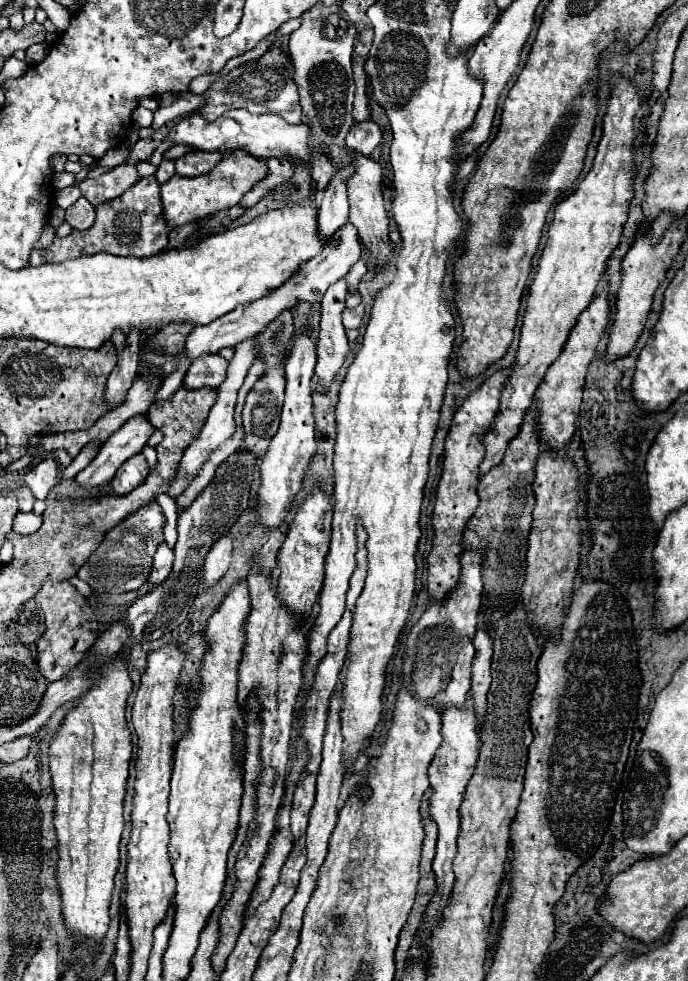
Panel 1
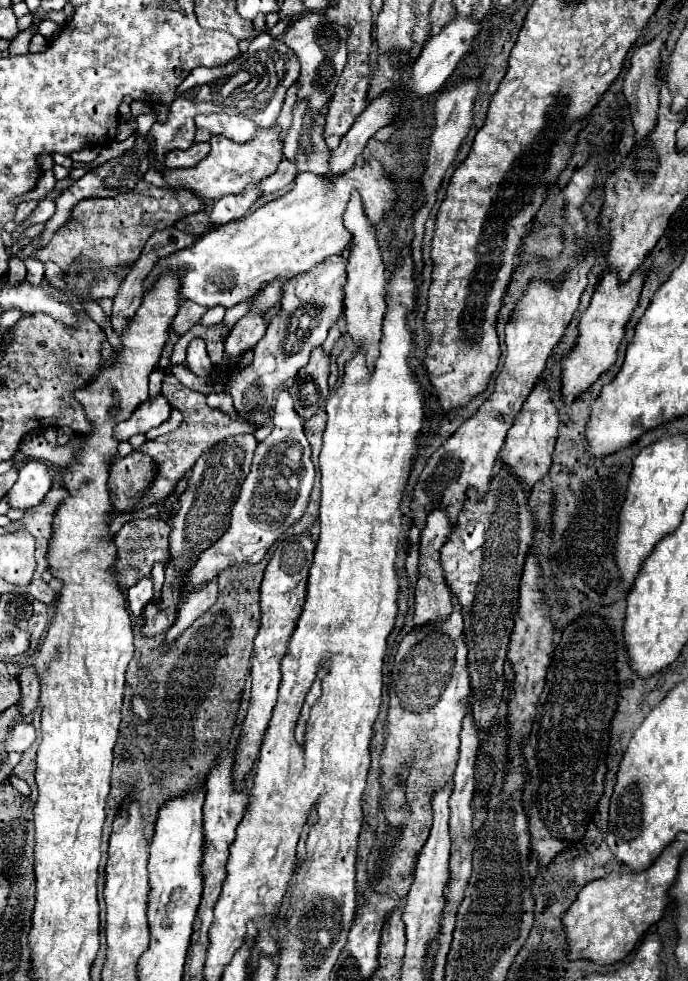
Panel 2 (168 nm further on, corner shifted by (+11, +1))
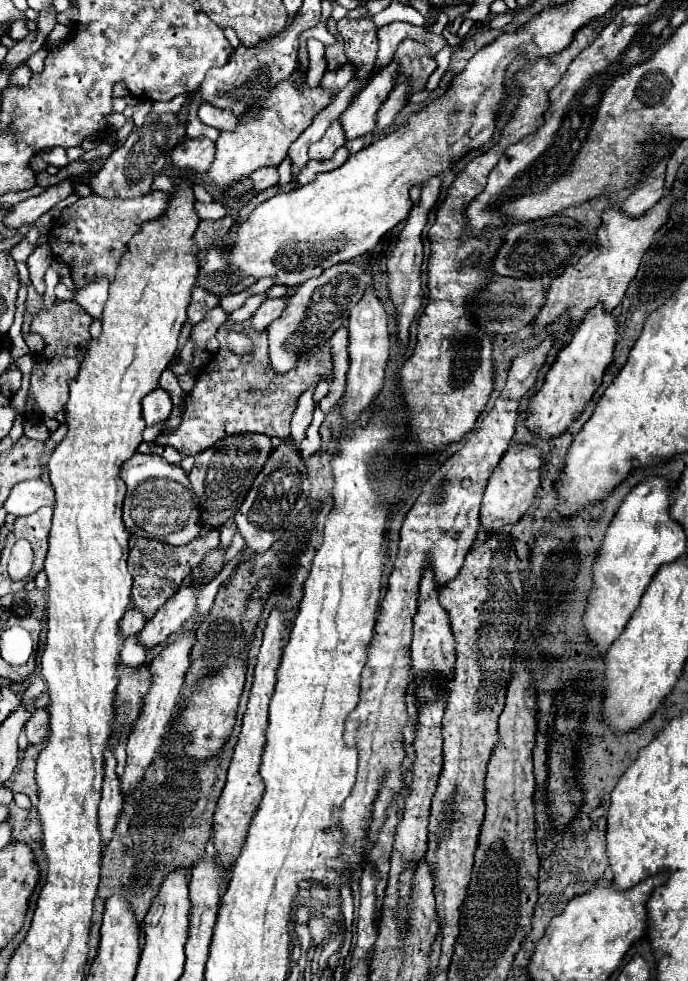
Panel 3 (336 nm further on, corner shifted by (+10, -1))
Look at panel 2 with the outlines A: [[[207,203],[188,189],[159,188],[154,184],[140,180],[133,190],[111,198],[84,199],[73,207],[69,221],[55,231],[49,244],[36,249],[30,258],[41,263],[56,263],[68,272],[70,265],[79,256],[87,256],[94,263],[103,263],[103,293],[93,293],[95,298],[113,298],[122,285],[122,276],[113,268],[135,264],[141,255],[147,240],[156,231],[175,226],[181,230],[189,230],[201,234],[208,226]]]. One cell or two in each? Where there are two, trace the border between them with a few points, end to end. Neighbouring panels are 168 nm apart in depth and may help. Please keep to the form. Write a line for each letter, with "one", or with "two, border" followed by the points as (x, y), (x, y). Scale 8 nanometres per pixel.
A: two, border (206, 209), (187, 214), (177, 220), (174, 225)

